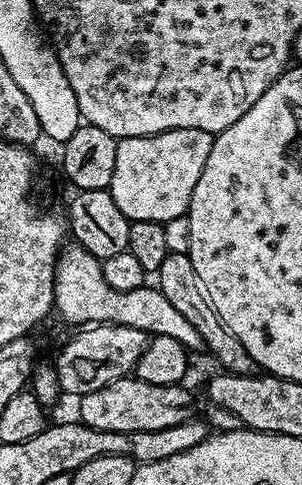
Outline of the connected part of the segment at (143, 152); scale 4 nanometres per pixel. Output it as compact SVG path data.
M169 129L163 133L154 133L150 137L123 137L118 141L116 147L116 171L112 171L112 183L109 190L112 199L116 199L116 207L120 207L120 211L124 211L124 215L132 221L161 221L163 223L176 219L177 217L187 216L190 208L190 200L192 199L192 191L196 191L196 182L200 180L200 171L204 171L204 167L208 163L208 154L212 152L212 143L215 134L208 131L200 131L199 129Z

